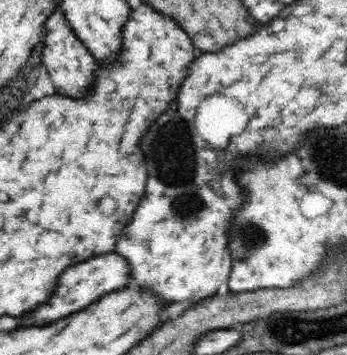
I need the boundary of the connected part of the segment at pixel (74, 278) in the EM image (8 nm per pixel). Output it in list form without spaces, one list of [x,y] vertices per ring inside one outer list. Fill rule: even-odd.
[[[115,251],[89,258],[88,262],[79,262],[74,266],[68,266],[68,270],[64,270],[62,276],[58,278],[58,286],[56,292],[52,294],[52,300],[46,302],[36,308],[34,312],[30,312],[32,316],[24,316],[18,320],[18,327],[31,327],[49,325],[50,322],[56,322],[60,318],[66,318],[69,314],[84,310],[84,307],[91,305],[104,296],[112,292],[123,290],[128,284],[128,278],[131,276],[131,270],[128,266],[126,258],[121,257]]]

